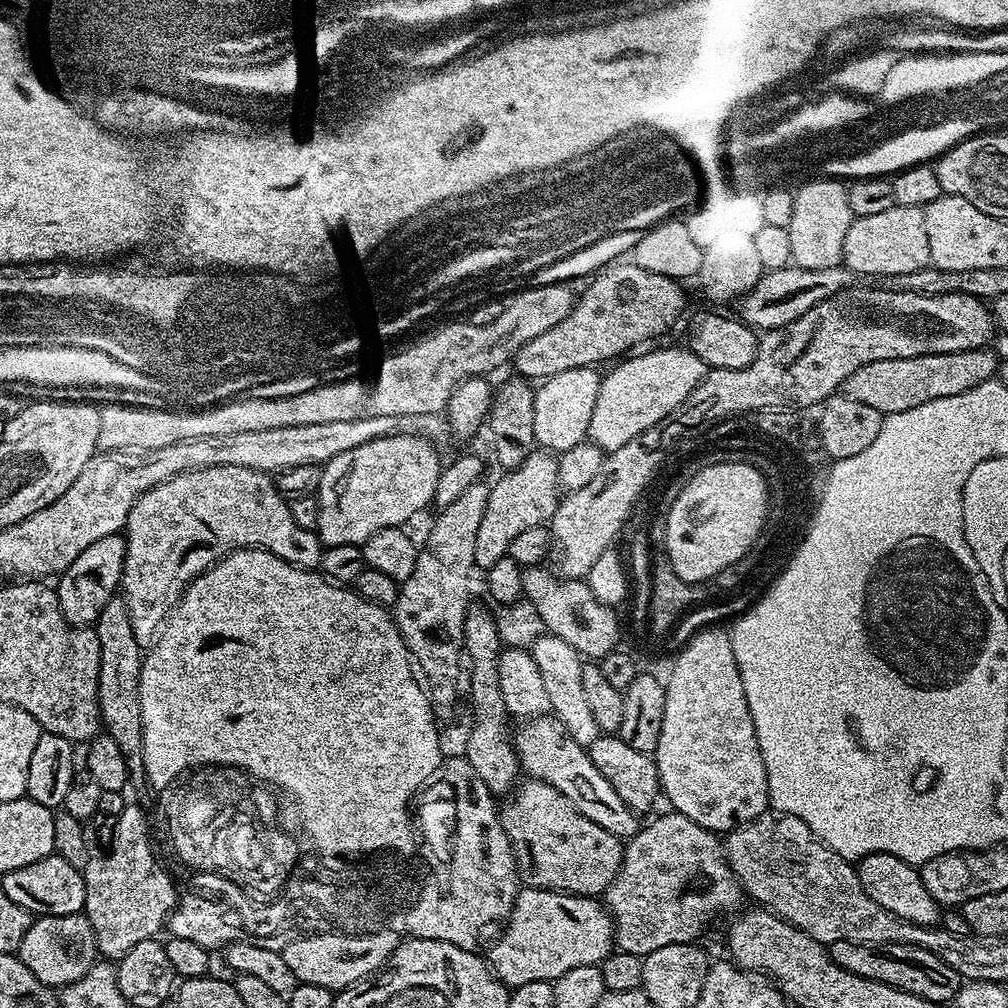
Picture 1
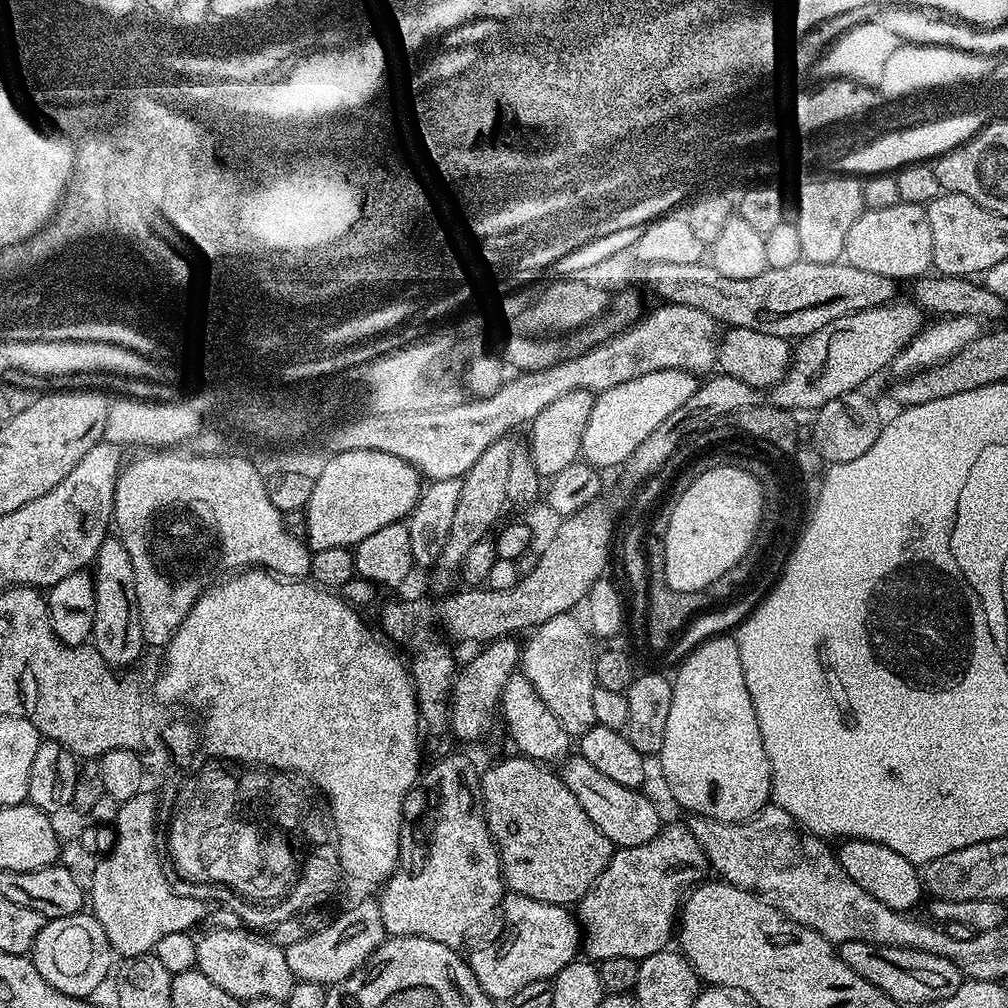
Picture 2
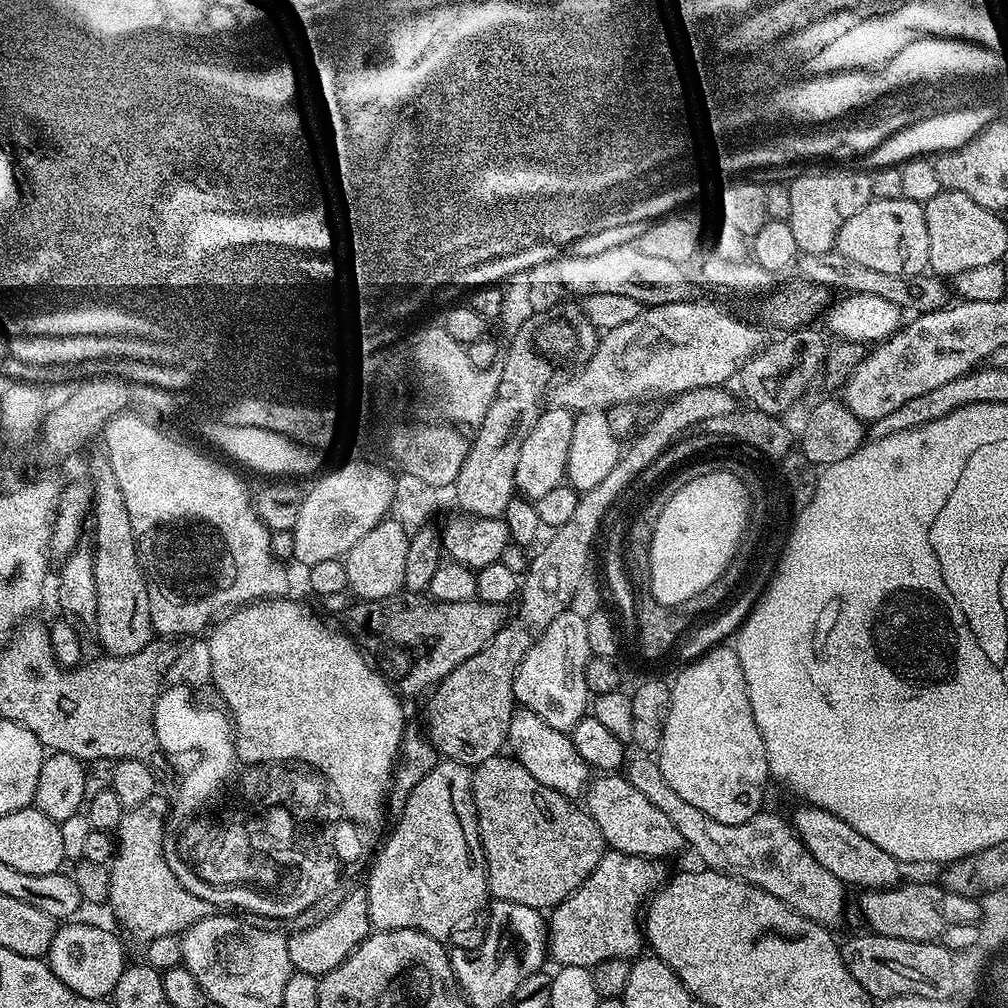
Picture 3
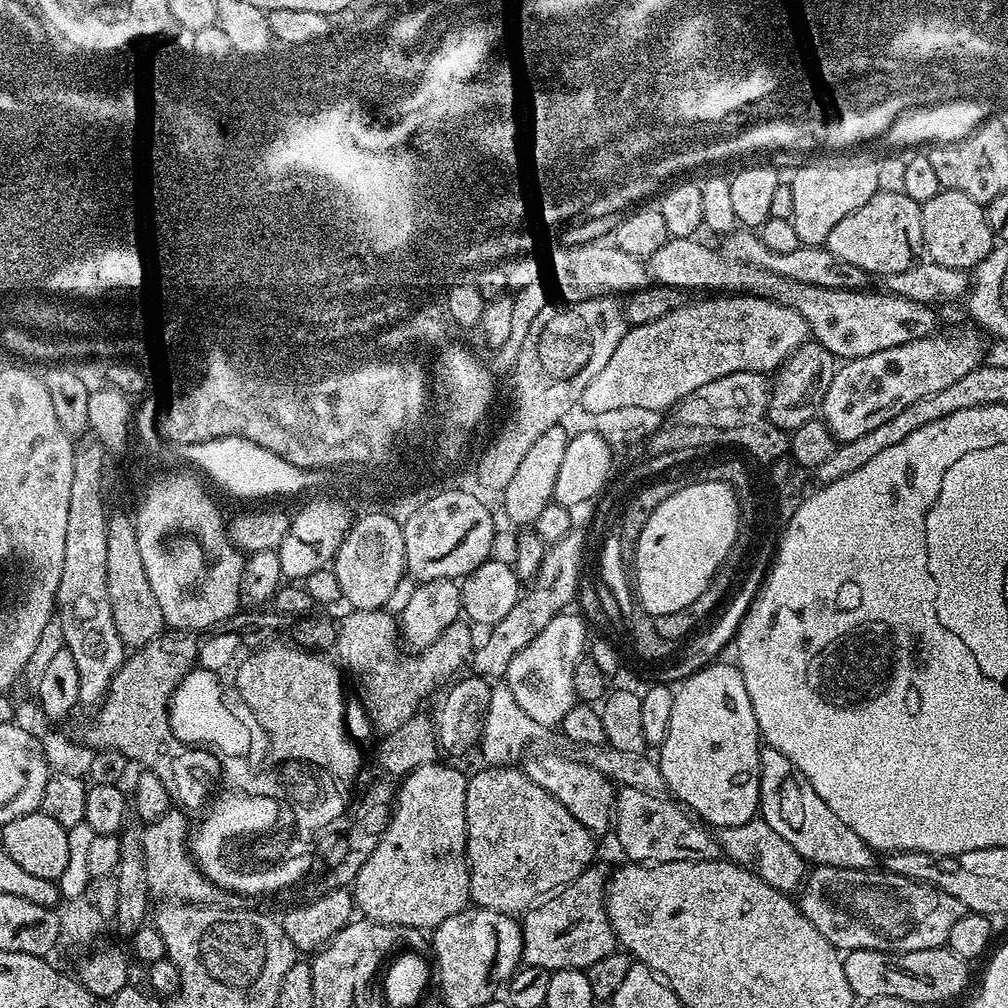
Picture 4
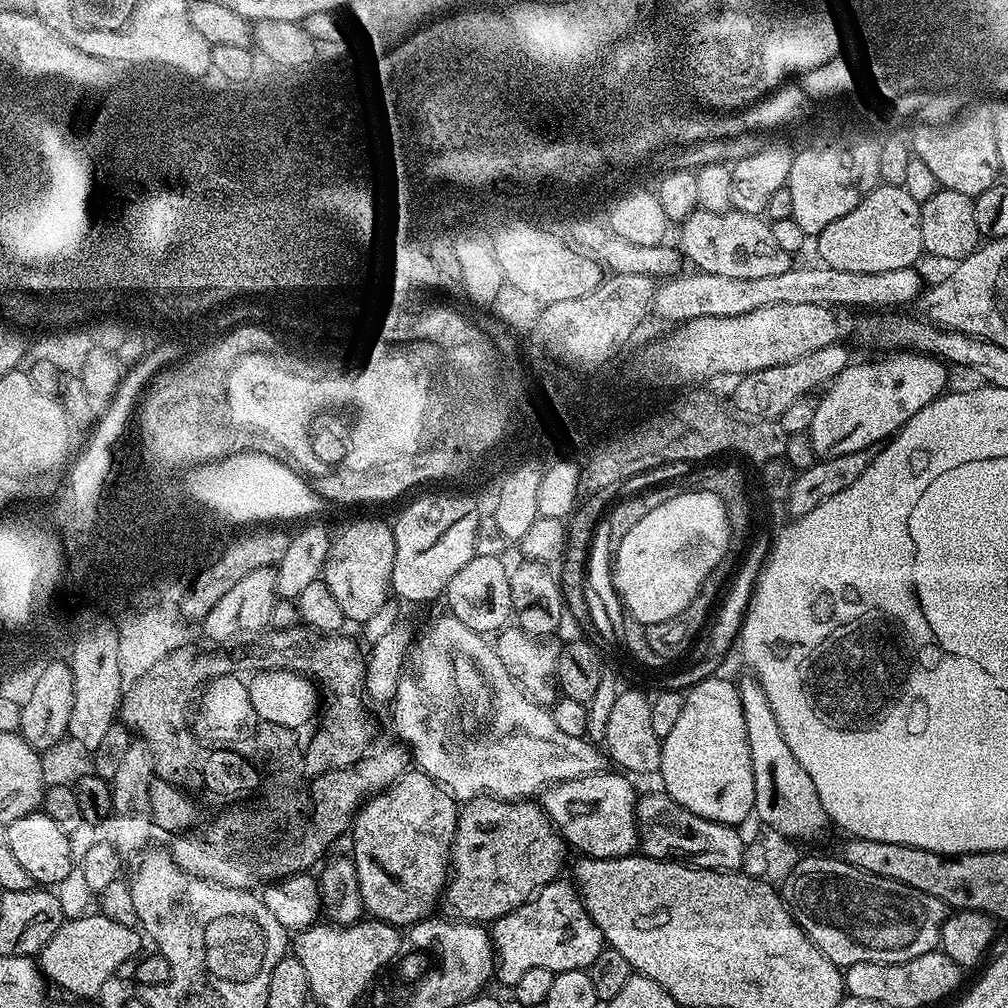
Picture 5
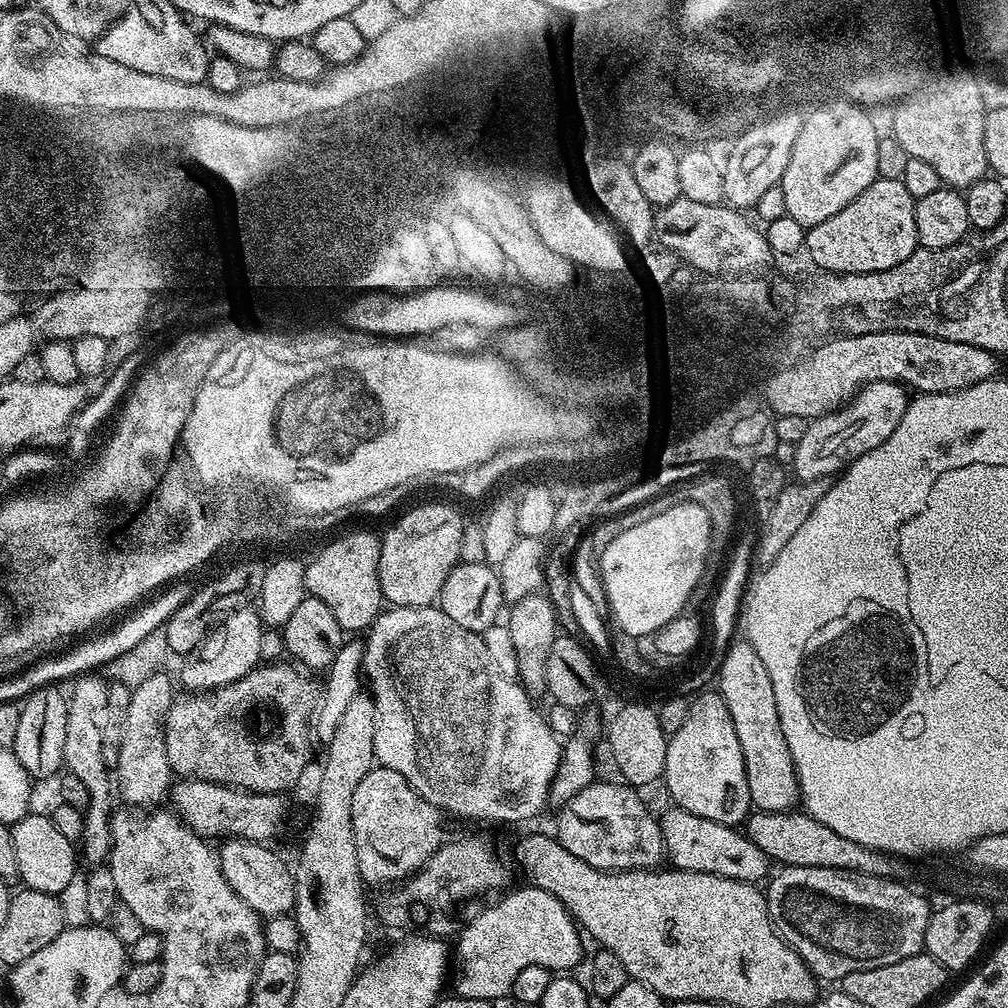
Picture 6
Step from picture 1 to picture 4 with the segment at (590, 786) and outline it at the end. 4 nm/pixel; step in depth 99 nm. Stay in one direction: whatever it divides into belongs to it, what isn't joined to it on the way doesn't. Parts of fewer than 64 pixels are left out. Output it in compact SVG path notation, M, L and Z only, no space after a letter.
M620 788L617 791L614 833L616 832L616 840L620 843L621 850L628 855L625 857L629 861L665 864L714 860L721 855L717 837L703 823L693 819L679 803L671 799L668 799L669 801L660 799L664 798L659 795L651 796L633 788Z

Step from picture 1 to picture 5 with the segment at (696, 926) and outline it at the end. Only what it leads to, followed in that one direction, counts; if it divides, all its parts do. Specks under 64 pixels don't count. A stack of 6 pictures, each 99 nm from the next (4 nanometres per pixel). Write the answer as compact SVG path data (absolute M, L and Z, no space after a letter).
M557 878L551 884L547 884L532 899L518 906L518 910L510 910L510 914L491 921L490 935L494 949L494 976L505 986L516 984L518 978L526 974L526 970L535 968L550 970L554 974L566 970L587 970L594 962L594 958L598 958L598 954L606 947L604 935L590 918L590 914L580 900L580 893L569 881L567 884L564 878Z

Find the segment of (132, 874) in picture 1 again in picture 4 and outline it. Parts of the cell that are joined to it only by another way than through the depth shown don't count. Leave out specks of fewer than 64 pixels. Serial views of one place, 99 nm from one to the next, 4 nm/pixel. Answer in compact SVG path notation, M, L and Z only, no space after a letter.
M169 810L161 820L143 825L140 836L140 847L144 854L144 870L148 886L153 897L160 902L177 904L197 904L199 908L217 908L218 910L245 910L246 901L243 895L226 888L219 888L200 873L199 866L188 854L188 822L183 811Z

